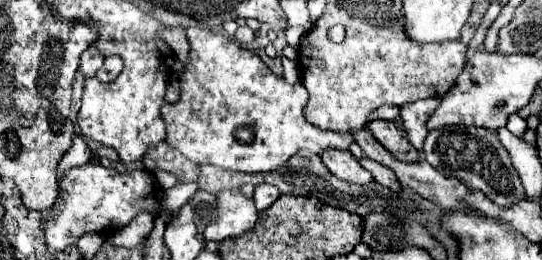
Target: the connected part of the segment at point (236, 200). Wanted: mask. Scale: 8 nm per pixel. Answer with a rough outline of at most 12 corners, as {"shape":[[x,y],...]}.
{"shape":[[219,192],[204,237],[222,243],[258,221],[253,199]]}

